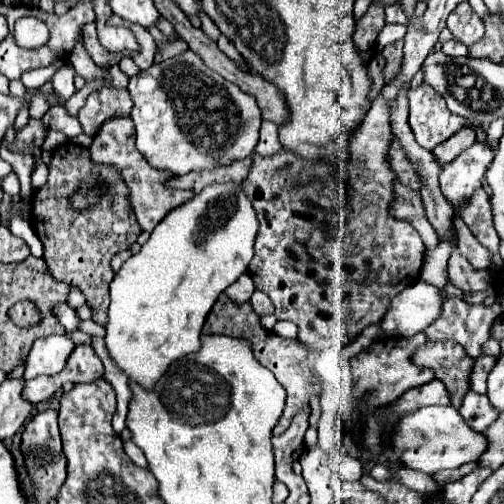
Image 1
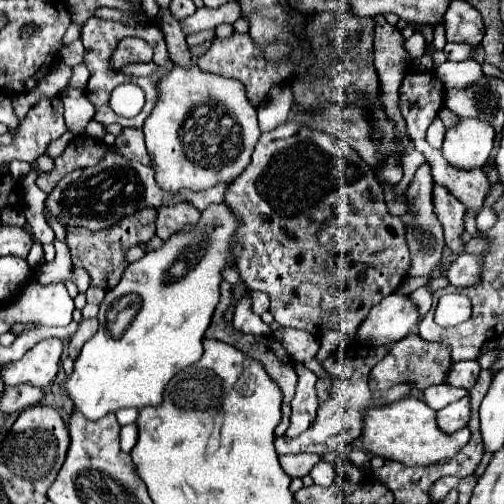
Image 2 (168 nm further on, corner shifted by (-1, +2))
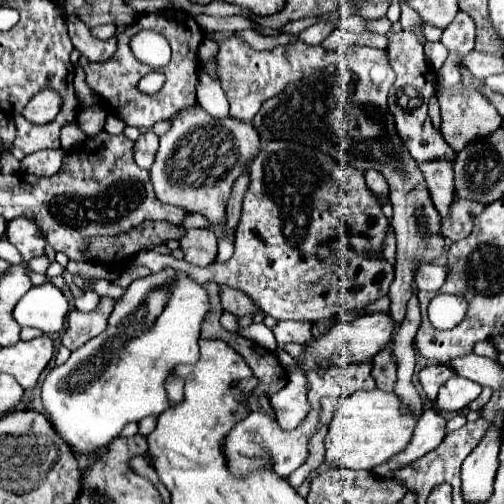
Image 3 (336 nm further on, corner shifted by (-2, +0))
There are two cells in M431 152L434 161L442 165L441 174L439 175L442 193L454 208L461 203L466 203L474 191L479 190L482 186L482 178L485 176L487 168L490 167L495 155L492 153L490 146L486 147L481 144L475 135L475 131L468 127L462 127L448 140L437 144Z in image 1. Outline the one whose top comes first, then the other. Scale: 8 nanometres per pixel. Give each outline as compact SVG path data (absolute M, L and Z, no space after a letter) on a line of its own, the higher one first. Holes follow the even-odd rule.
M462 127L456 134L453 134L448 140L437 144L432 150L434 161L440 165L451 162L451 159L461 154L466 147L469 147L477 139L475 131L468 127Z
M476 139L451 162L442 165L439 184L454 208L466 203L474 191L479 190L494 155L490 146L486 147Z

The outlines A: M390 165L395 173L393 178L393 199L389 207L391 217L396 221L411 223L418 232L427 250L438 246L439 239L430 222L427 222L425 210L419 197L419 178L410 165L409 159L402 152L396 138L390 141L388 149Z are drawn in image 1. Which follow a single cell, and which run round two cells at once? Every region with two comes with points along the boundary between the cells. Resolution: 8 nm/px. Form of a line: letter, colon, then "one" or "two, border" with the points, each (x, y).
A: two, border (396, 175), (402, 184), (418, 191)

